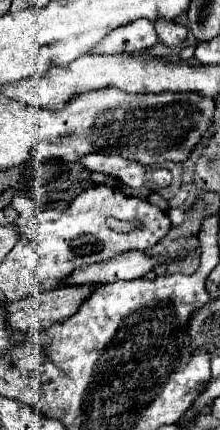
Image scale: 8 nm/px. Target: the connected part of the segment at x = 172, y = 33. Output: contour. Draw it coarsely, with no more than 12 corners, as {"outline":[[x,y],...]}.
{"outline":[[157,19],[155,29],[165,45],[181,45],[187,27]]}

